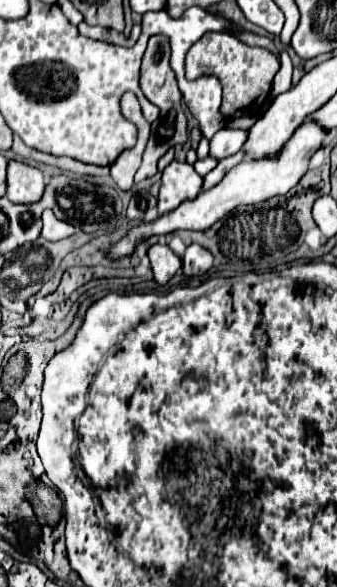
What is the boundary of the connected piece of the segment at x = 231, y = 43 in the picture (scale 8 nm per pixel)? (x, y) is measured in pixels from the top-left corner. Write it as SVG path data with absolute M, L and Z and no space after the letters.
M205 33L185 55L185 77L197 79L201 75L215 75L223 85L223 107L221 113L225 117L235 117L237 111L249 109L253 105L253 113L259 111L261 103L267 99L271 91L273 77L279 69L279 59L263 49L249 47L241 43L237 37L227 33Z

